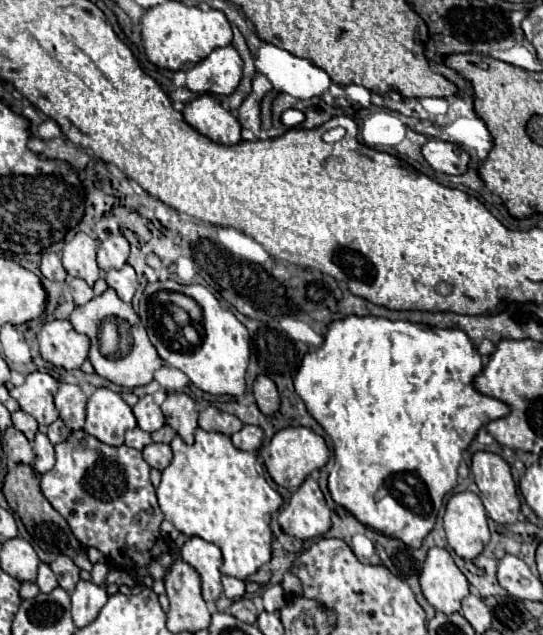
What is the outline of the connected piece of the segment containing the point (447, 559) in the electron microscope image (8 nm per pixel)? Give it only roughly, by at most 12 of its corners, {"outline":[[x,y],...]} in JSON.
{"outline":[[442,547],[420,573],[426,601],[446,615],[468,595],[464,573]]}

